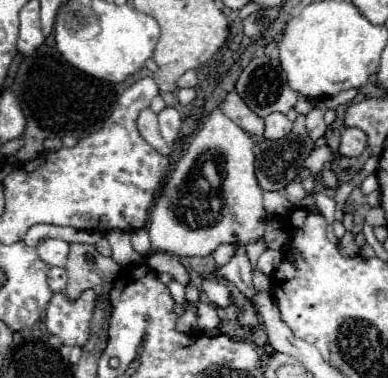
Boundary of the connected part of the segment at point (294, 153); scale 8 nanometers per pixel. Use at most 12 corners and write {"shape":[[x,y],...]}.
{"shape":[[305,115],[279,141],[255,145],[257,181],[277,191],[313,151]]}

